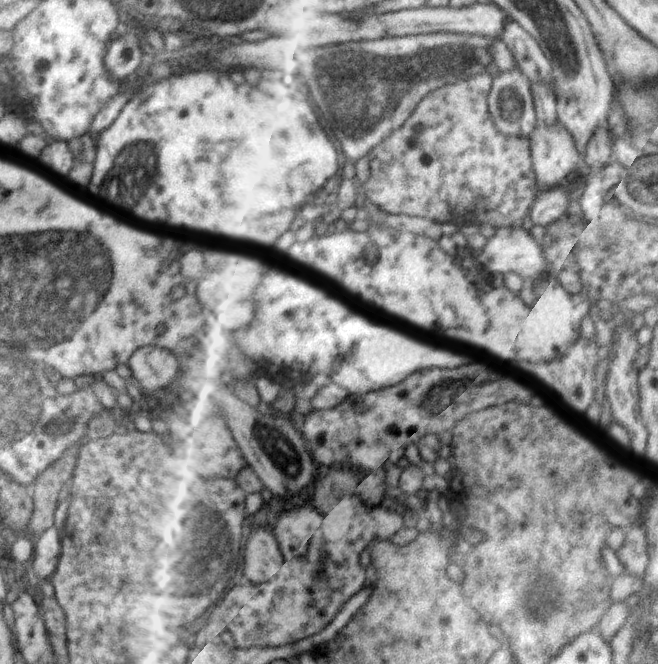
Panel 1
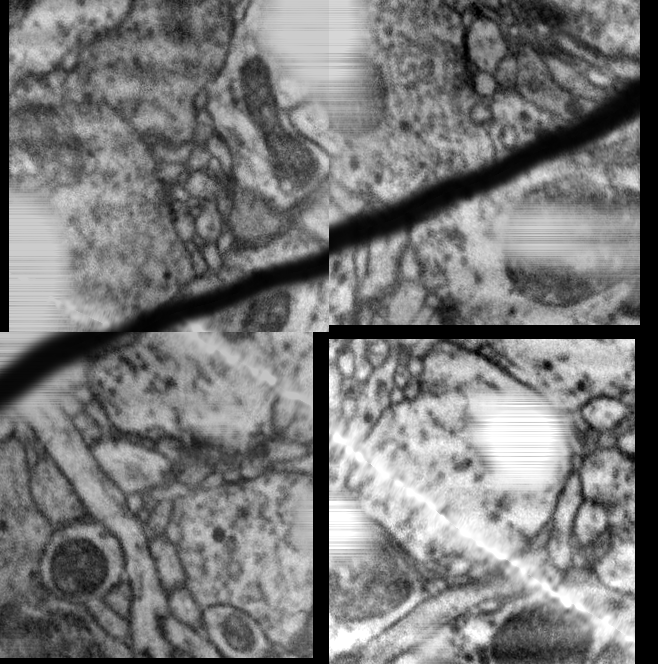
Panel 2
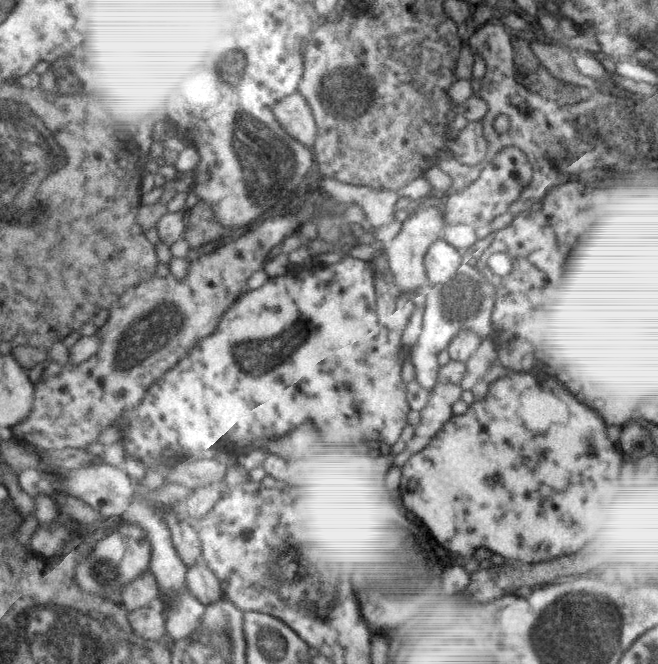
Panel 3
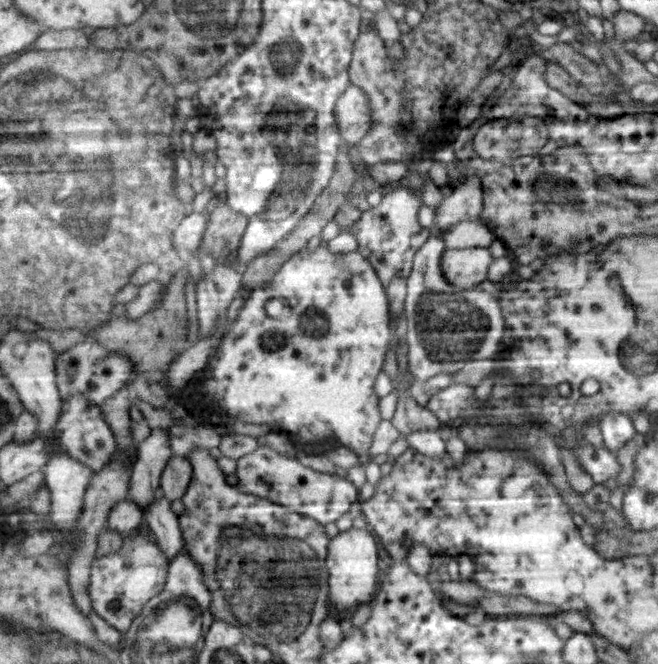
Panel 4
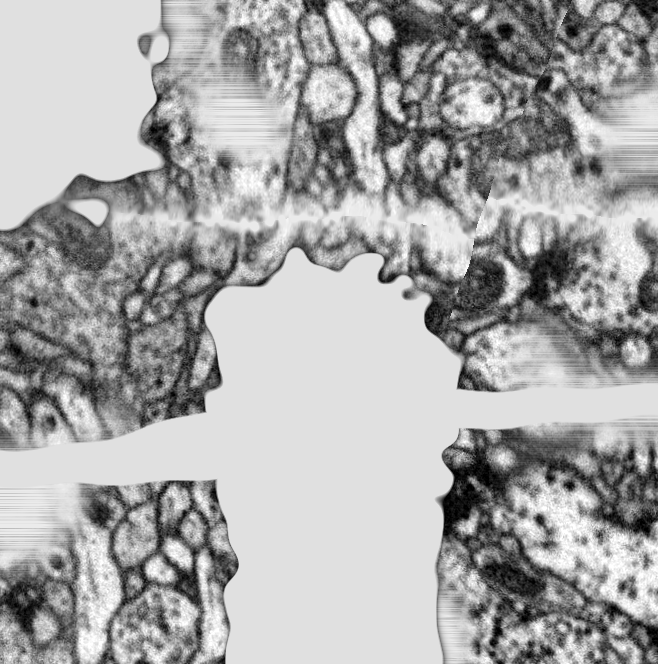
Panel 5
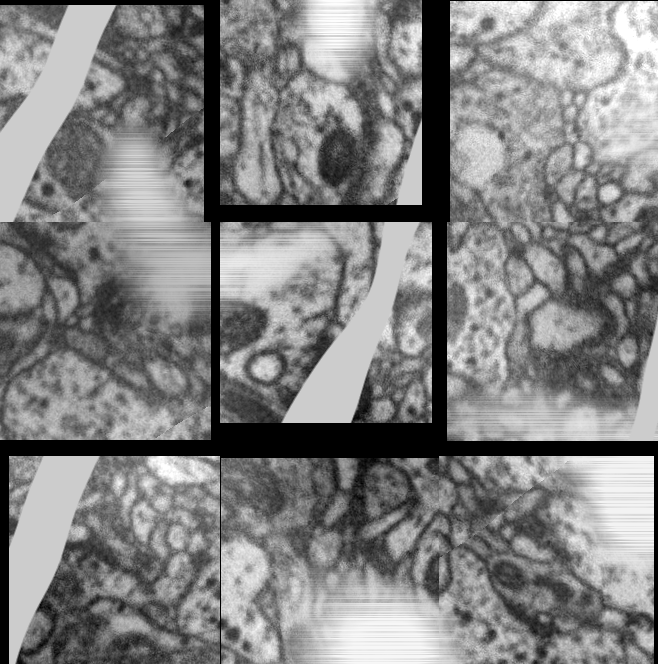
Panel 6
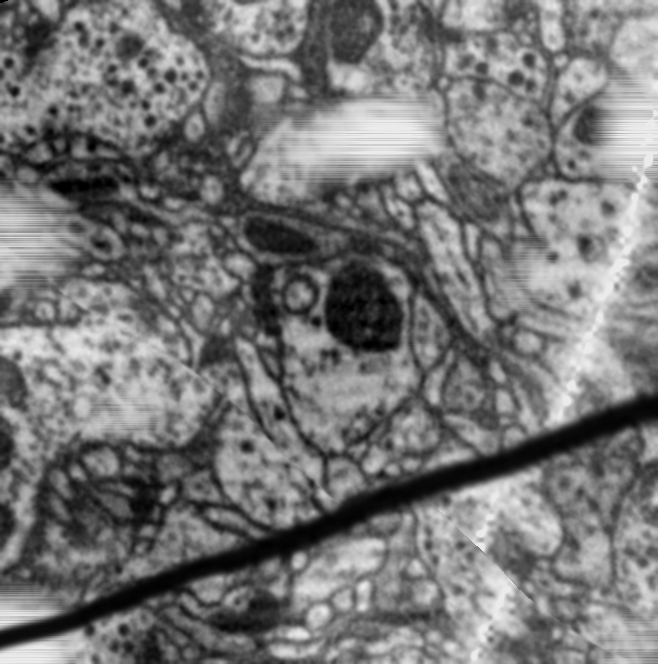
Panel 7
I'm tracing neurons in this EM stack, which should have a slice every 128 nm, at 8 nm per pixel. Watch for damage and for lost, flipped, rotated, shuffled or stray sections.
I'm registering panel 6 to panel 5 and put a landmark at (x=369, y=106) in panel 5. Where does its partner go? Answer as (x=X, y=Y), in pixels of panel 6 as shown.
(x=578, y=341)

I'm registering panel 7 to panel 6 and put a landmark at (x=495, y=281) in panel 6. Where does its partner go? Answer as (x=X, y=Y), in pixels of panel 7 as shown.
(x=447, y=579)

